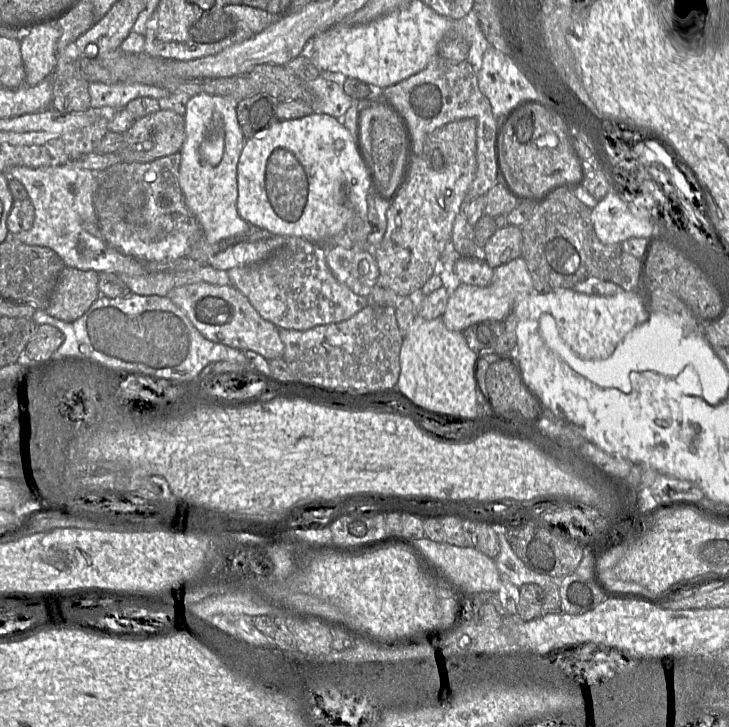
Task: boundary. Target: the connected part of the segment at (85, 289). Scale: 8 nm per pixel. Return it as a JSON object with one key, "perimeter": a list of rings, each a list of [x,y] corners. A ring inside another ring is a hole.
{"perimeter":[[[66,266],[59,275],[45,312],[62,321],[73,322],[81,317],[99,297],[96,271]]]}

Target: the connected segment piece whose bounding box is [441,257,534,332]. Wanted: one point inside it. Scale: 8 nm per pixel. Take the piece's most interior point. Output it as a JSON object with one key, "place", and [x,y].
{"place":[468,304]}

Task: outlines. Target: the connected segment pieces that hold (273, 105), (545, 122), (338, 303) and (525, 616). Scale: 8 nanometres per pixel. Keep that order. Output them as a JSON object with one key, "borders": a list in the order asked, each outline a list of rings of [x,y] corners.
{"borders":[[[[258,94],[235,102],[237,120],[246,140],[266,131],[279,122],[279,101],[267,94]]],[[[522,103],[498,123],[499,165],[507,188],[519,199],[540,201],[556,187],[582,183],[583,170],[570,141],[569,125],[556,109]]],[[[289,237],[285,245],[267,259],[227,271],[230,285],[238,289],[261,317],[278,328],[307,330],[318,325],[345,321],[368,305],[368,299],[356,294],[337,280],[326,262],[326,247],[299,237]]],[[[503,583],[499,588],[500,608],[508,614],[516,614],[524,621],[530,621],[542,616],[544,591],[536,584],[524,584],[516,587]]]]}

